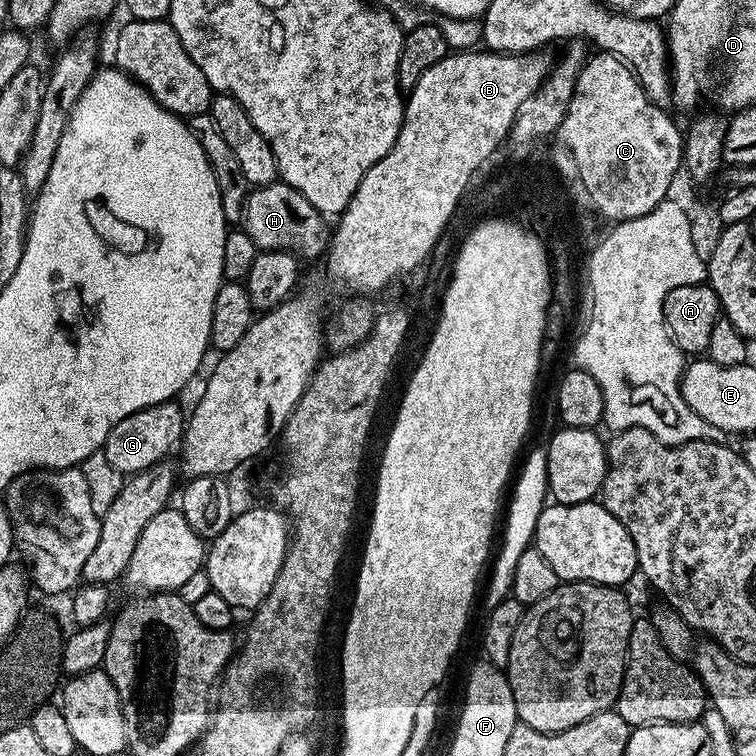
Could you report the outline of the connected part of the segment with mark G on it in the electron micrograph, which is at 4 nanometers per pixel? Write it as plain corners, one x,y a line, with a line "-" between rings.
176,402
167,404
155,404
149,408
143,408
140,412
130,414
130,418
122,418
114,430
106,438
102,451
107,462
123,474
135,474
144,472
147,468
161,463
168,451
175,449
181,443
186,423
185,413
180,413

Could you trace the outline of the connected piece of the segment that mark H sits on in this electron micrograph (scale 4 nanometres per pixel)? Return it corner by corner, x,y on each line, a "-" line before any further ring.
283,182
253,187
249,191
248,201
244,203
242,230
248,235
250,242
254,242
254,246
262,252
294,252
297,257
305,261
306,259
319,261
327,253
330,239
329,225
327,228
324,223
326,220
321,212
314,206
310,206
310,202
306,202
306,198
302,198
302,194
294,190
294,186

